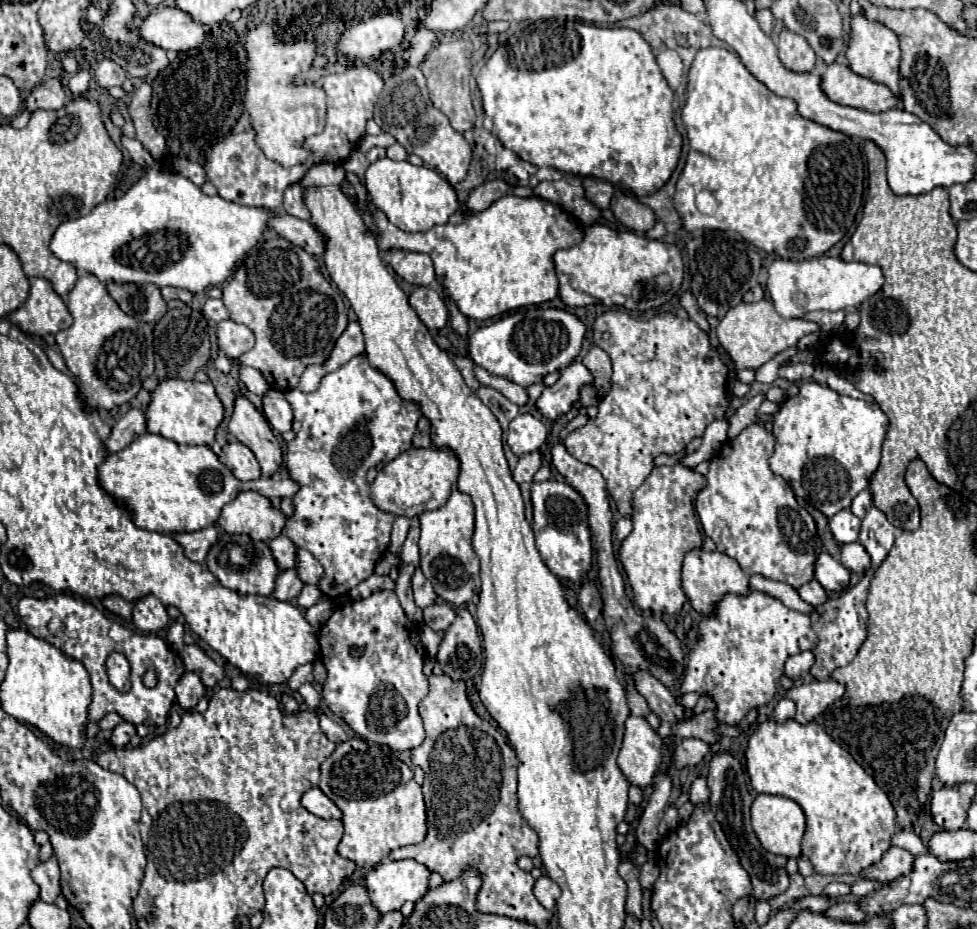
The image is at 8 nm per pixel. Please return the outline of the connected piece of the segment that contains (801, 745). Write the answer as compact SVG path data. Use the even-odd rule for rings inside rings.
M766 720L756 726L750 736L746 750L746 772L750 776L750 784L756 792L778 794L796 800L806 814L806 834L802 838L802 856L806 856L816 874L860 874L868 866L880 862L882 854L892 846L892 836L896 832L896 812L892 802L876 786L874 778L864 772L864 768L836 744L816 722L798 724L796 720L788 720L778 724L774 720Z

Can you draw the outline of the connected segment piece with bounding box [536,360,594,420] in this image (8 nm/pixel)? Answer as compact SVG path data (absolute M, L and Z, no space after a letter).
M576 360L560 372L560 378L554 386L544 388L536 402L538 412L550 420L556 420L558 416L570 412L574 402L580 398L580 390L592 382L594 374L580 360Z

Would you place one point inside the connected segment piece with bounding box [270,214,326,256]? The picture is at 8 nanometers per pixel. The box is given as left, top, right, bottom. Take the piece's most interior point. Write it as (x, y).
(300, 232)

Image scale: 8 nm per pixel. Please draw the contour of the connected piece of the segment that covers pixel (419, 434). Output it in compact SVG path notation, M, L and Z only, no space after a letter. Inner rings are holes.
M420 418L418 422L418 430L416 430L416 436L414 436L414 446L416 448L428 448L432 444L430 440L430 422L428 418Z

